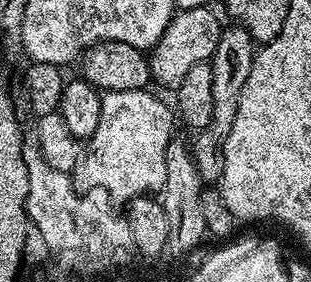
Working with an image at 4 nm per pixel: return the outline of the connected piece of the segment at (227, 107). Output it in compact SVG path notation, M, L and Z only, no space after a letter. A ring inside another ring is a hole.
M231 25L221 32L219 45L210 59L212 69L212 120L204 129L196 134L197 138L191 143L193 162L202 182L218 182L223 171L225 160L224 145L231 125L234 124L235 113L238 112L239 97L242 96L243 85L251 73L251 65L257 52L256 44L250 34L242 27Z

